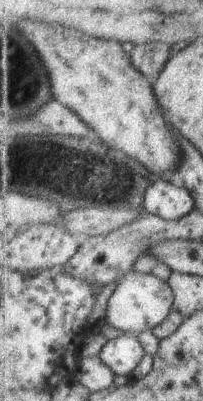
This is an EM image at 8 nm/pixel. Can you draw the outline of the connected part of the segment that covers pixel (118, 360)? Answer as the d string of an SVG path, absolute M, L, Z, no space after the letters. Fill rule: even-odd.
M126 334L107 341L98 355L116 374L127 377L138 368L144 354L140 340Z

